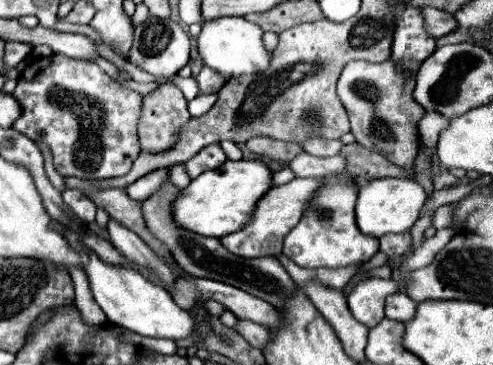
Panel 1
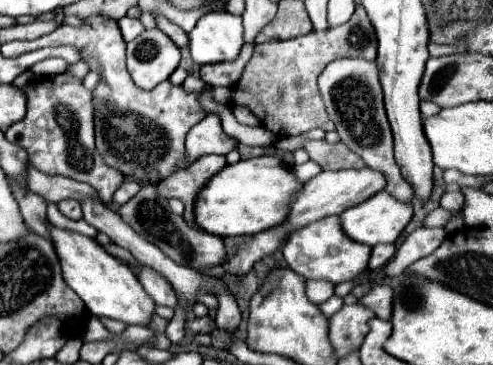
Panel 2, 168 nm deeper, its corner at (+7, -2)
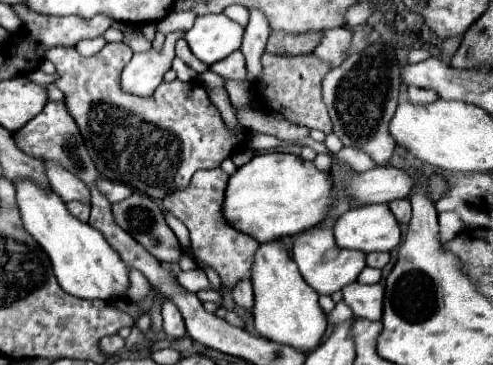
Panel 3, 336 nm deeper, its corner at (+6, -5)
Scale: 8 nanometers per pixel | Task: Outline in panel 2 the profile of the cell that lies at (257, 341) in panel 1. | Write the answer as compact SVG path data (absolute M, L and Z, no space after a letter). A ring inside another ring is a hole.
M225 287L225 295L215 295L215 297L219 301L219 309L217 309L217 317L215 317L215 319L219 319L217 327L233 333L241 321L241 311L237 307L237 301L227 287Z

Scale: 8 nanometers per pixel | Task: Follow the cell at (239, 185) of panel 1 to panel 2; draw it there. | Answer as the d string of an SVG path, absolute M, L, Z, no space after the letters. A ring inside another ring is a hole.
M277 155L253 157L237 161L219 171L201 191L195 203L195 221L207 233L219 237L255 235L269 227L279 227L289 217L293 195L303 187L293 169L289 169Z

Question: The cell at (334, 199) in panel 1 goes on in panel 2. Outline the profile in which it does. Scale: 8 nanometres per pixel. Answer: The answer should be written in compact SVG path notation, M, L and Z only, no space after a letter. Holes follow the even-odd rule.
M337 215L325 217L321 221L309 223L303 229L293 231L289 235L289 241L283 245L283 257L295 273L303 275L305 279L325 279L325 281L307 281L307 297L315 305L321 305L323 301L331 299L335 285L343 281L351 281L357 275L361 275L367 269L369 255L371 255L369 245L355 243L343 235Z

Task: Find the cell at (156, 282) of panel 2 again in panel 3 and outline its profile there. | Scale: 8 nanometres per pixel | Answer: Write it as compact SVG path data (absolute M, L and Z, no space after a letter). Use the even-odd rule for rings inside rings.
M166 300L162 304L162 316L164 316L164 332L168 336L174 336L174 338L180 338L186 334L186 328L184 328L184 318L180 314L180 310L176 308L176 304L172 300Z

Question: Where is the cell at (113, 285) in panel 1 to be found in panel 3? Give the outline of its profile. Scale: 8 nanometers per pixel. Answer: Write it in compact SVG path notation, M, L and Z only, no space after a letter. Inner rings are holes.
M26 180L14 182L14 186L24 228L36 238L36 242L48 254L62 290L84 300L128 300L128 268L122 262L122 258L110 248L110 244L102 238L102 234L94 230L90 224L84 224L72 214L68 214L58 194L46 192L38 184Z

